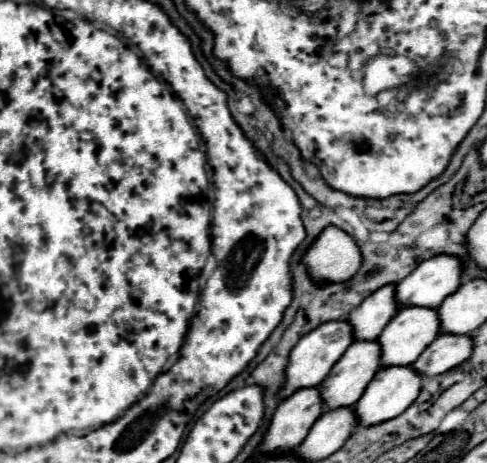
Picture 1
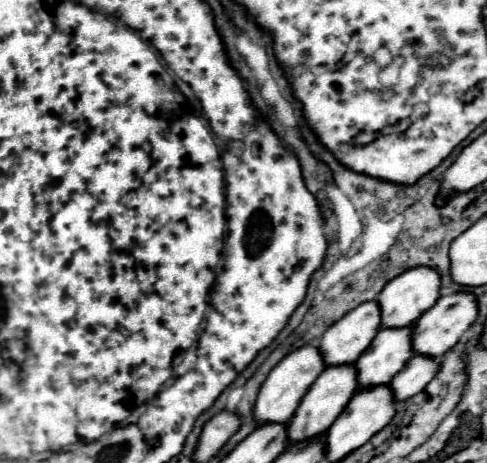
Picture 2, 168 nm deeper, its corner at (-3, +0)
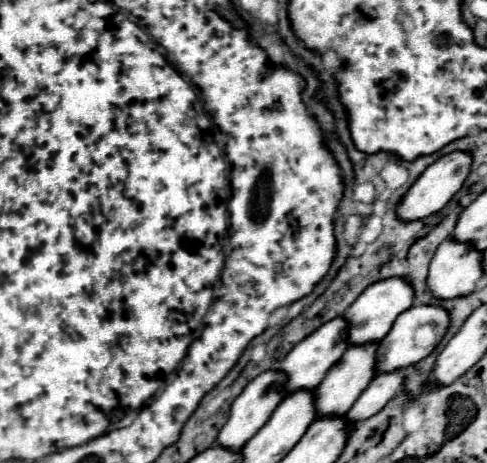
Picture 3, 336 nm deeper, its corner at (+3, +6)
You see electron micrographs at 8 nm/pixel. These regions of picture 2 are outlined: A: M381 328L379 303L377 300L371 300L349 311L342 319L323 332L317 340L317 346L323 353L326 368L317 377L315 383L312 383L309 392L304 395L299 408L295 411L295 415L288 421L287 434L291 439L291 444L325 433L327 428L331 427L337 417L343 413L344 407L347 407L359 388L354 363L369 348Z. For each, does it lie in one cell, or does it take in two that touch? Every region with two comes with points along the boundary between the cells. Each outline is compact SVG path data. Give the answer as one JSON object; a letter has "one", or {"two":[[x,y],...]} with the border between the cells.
{"A":{"two":[[353,364],[351,362],[341,362],[326,366]]}}

